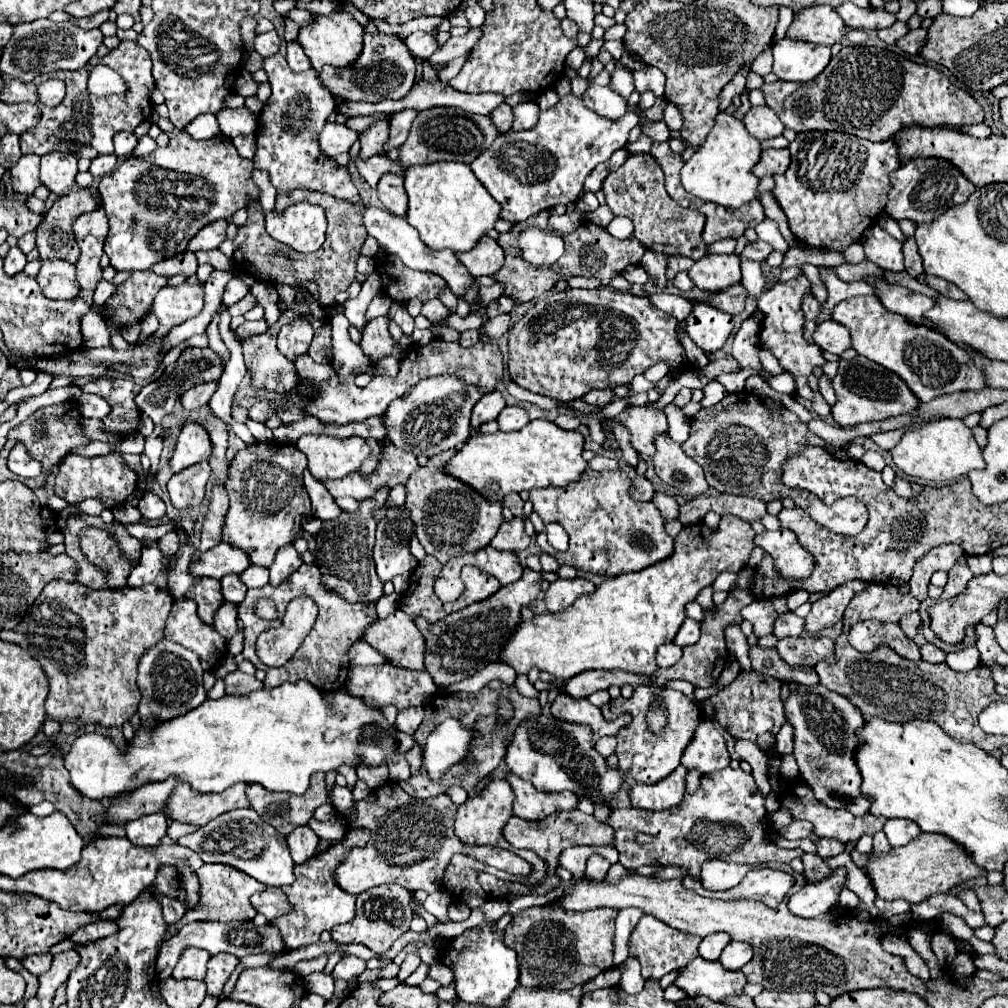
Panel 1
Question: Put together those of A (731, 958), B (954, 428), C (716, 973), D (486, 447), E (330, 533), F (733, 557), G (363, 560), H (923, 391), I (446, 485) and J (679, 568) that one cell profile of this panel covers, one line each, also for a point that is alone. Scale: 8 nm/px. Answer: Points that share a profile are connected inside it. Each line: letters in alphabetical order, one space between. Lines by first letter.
A
B
C
D
E G
F J
H
I

